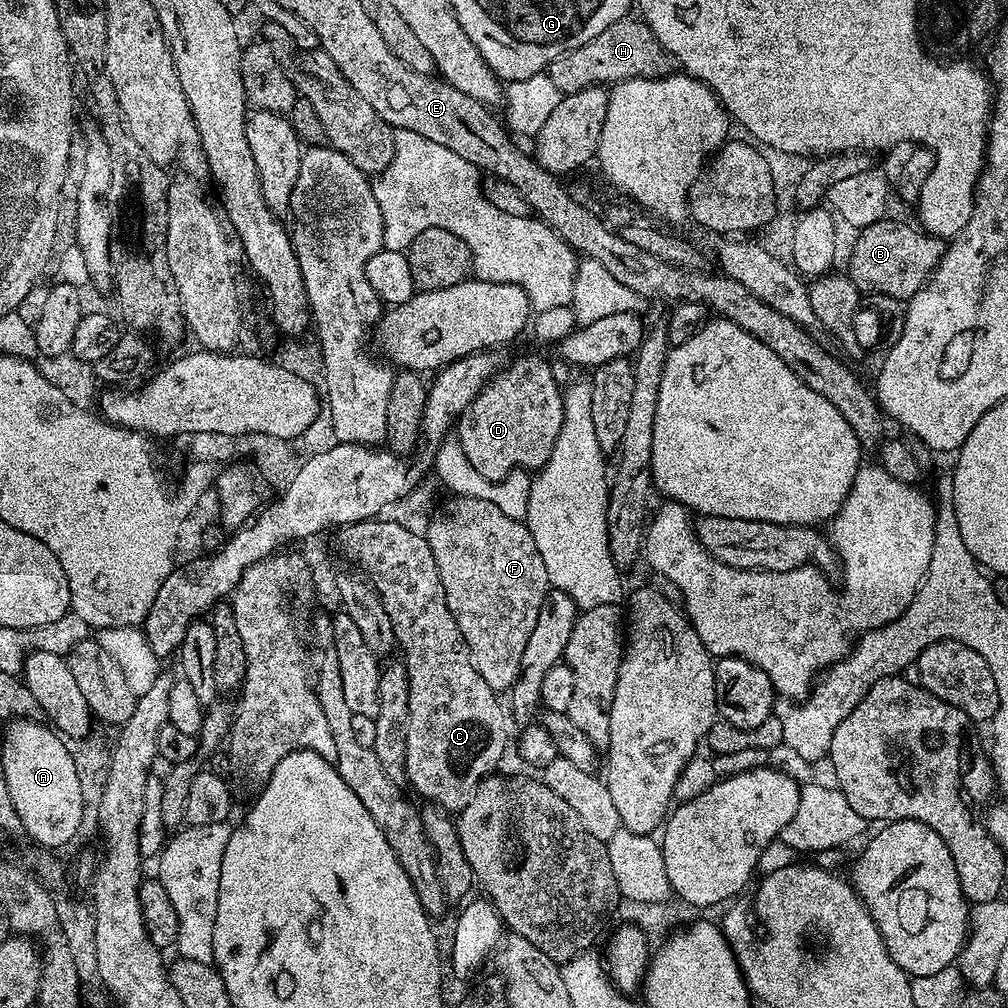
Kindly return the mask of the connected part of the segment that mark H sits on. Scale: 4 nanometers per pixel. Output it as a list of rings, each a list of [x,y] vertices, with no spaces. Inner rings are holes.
[[[625,18],[606,26],[598,38],[582,42],[582,46],[563,52],[547,66],[550,82],[558,86],[561,94],[581,92],[593,86],[615,86],[622,80],[642,80],[667,76],[673,71],[674,61],[659,44],[643,19]]]

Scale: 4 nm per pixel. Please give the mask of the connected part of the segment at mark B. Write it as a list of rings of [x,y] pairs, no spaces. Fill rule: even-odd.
[[[885,218],[855,233],[846,274],[861,293],[892,296],[904,302],[930,279],[933,270],[940,265],[946,244],[941,237],[914,228]]]

